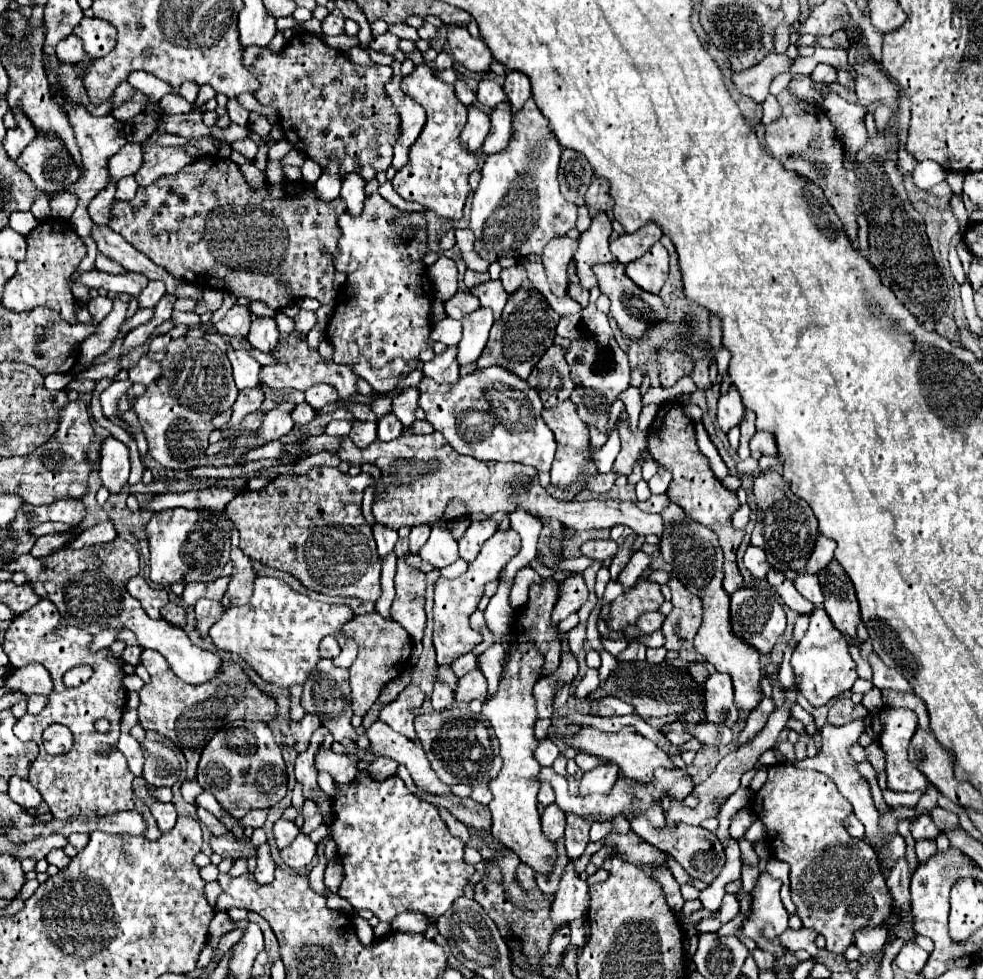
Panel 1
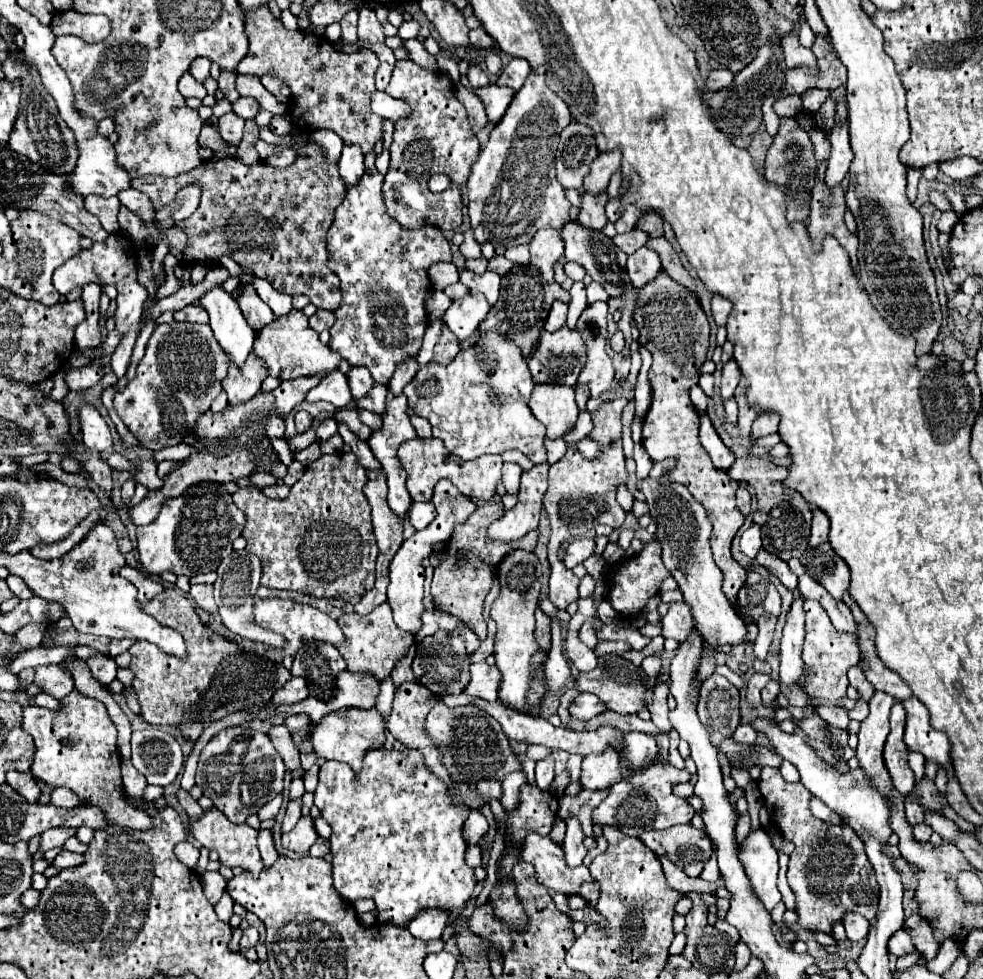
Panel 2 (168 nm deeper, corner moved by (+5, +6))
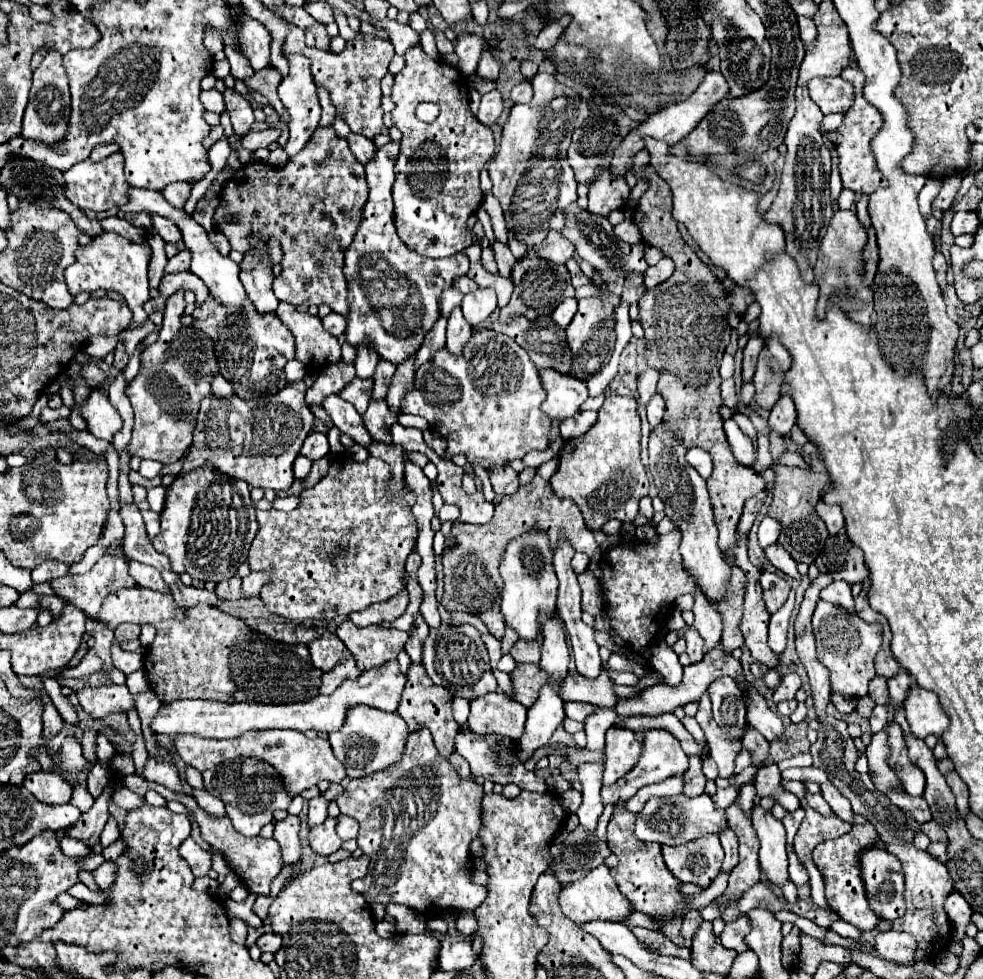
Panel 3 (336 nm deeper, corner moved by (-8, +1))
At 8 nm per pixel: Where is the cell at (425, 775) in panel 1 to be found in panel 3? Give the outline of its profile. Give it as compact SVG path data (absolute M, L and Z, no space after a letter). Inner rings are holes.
M355 706L351 708L351 712L347 712L347 720L343 722L343 728L329 734L329 742L333 754L345 766L347 776L361 778L371 772L387 768L387 764L395 764L395 760L401 760L407 736L409 736L407 724L397 712L389 714L377 708Z

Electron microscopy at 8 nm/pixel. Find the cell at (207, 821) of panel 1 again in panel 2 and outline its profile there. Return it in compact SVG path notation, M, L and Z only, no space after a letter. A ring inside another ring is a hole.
M178 791L178 799L180 799L180 805L186 809L186 813L192 817L192 819L198 819L198 813L204 813L202 811L202 807L190 797L190 793L186 793L186 791Z

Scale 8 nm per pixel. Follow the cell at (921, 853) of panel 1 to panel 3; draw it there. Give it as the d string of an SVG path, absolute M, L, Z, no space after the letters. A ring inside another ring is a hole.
M925 822L921 824L921 832L929 836L931 842L947 842L947 834L941 826L937 826L935 822Z

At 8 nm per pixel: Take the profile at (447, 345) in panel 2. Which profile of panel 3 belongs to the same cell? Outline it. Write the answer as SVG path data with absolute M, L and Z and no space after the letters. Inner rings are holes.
M455 306L449 316L449 326L447 326L447 348L453 354L459 354L463 350L463 346L467 344L467 340L471 338L471 332L473 332L473 328L463 318L461 306Z

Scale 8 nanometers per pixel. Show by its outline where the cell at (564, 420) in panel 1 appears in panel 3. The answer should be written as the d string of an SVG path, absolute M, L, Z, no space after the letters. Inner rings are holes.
M539 370L543 390L547 392L541 410L553 420L565 420L579 412L579 406L589 398L583 380L563 376L555 370Z

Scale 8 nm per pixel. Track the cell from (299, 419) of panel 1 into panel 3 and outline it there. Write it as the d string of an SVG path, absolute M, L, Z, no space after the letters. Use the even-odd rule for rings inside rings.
M311 432L307 436L307 440L305 440L305 444L303 444L303 448L301 448L299 454L305 456L305 458L309 458L309 460L313 460L313 462L319 460L319 458L323 458L323 456L327 456L329 454L327 434L323 434L323 432Z

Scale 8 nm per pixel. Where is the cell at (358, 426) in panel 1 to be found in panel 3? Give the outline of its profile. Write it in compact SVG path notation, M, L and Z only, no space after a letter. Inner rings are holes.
M371 400L367 412L363 414L363 422L367 426L367 430L371 432L373 440L383 442L383 444L391 444L391 426L397 422L397 412L391 412L387 408L385 400L379 400L379 404L375 404L375 400Z

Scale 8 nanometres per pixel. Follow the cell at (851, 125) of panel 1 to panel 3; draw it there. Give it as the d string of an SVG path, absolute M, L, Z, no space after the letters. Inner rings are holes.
M799 16L799 18L797 18L797 24L799 24L801 40L803 40L803 42L813 42L815 36L817 36L817 30L815 30L813 20L811 20L811 18L805 18L805 16Z

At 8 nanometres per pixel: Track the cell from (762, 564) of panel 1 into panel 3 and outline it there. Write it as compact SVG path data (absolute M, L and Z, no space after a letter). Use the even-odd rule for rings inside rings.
M765 516L759 524L759 544L761 544L761 548L775 544L777 538L779 538L779 532L781 532L781 524L775 518Z

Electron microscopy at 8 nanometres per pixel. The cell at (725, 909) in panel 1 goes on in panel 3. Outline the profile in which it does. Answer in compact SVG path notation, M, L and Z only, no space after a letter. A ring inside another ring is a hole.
M739 916L735 922L727 924L723 934L721 934L721 944L729 950L735 950L737 954L741 952L747 952L749 946L745 944L745 936L749 932L749 918L747 916Z

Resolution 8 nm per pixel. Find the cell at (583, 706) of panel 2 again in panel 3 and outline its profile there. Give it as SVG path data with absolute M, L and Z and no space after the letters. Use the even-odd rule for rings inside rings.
M565 702L565 714L573 720L585 722L585 718L595 710L595 706L585 704L585 702Z

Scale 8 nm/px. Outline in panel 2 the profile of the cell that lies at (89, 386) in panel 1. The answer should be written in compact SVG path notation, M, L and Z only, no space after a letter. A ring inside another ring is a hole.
M58 372L56 375L52 377L54 386L49 395L51 395L52 399L56 399L56 401L62 400L68 394L68 387L64 381L63 372Z

